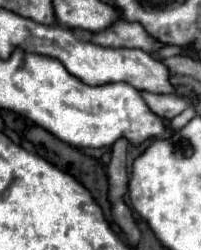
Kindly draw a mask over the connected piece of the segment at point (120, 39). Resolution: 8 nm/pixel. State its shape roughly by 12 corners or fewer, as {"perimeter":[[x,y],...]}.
{"perimeter":[[115,21],[95,33],[103,47],[157,53],[163,43],[141,23]]}

